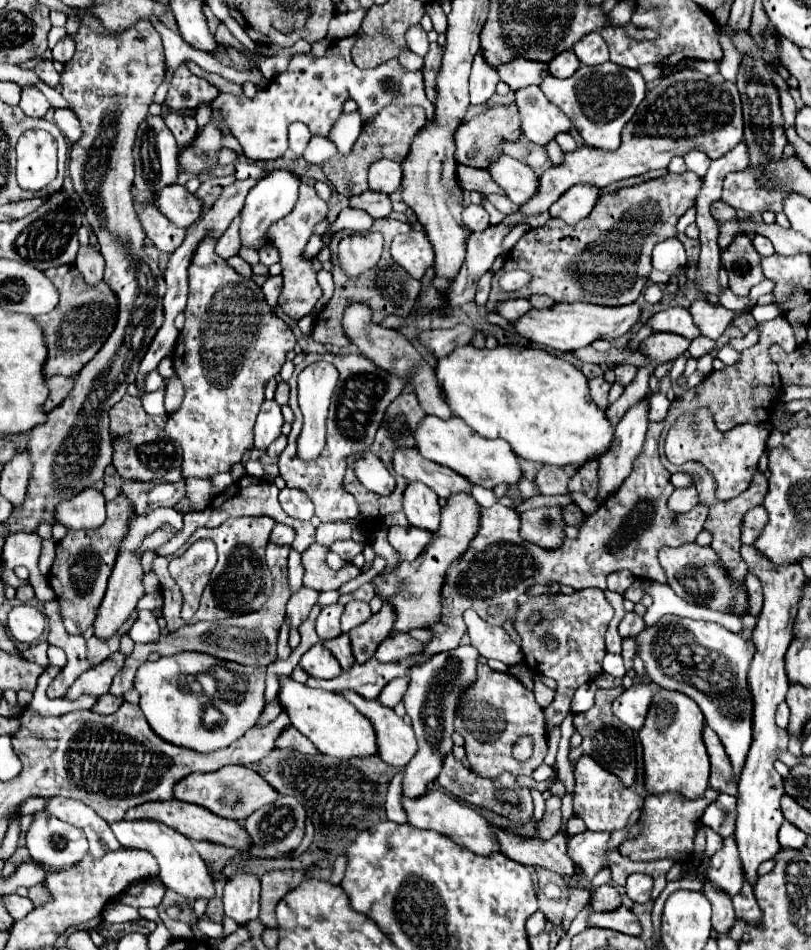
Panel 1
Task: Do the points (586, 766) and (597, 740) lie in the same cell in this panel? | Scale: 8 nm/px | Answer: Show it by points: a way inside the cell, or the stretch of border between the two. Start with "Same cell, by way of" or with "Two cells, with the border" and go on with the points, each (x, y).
Two cells, with the border (576, 762), (581, 755), (591, 756), (595, 761), (599, 762), (601, 767), (617, 775), (623, 785), (631, 788)

